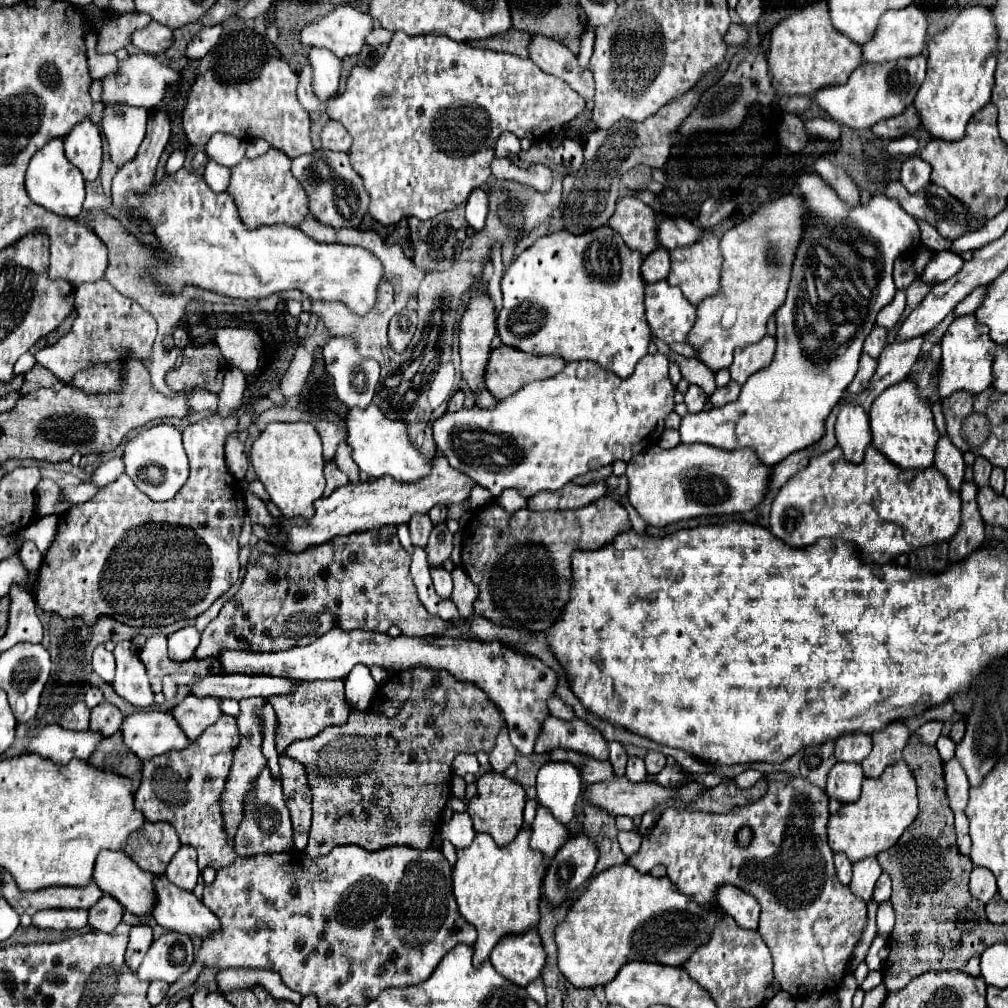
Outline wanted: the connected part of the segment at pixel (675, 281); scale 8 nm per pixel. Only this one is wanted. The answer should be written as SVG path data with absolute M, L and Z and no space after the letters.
M707 232L697 244L671 250L671 274L667 276L667 282L671 286L679 286L685 298L697 306L697 302L703 302L703 298L715 296L719 292L721 266L723 266L723 256L719 252L719 238Z

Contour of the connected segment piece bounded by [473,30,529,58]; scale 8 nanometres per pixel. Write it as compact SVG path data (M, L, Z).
M509 30L501 38L473 42L473 46L491 48L495 52L507 52L507 54L515 54L515 56L521 56L521 58L529 58L529 54L527 54L527 34L519 32L519 30Z

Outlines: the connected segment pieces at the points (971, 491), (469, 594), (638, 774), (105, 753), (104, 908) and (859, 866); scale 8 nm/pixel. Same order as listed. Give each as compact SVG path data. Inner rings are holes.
M967 480L961 486L961 500L963 500L961 526L949 542L951 562L963 560L965 556L969 556L973 550L977 550L983 544L985 526L983 526L983 520L979 518L979 504L975 502L977 488L979 486L975 482L967 482Z
M455 568L451 572L451 576L453 576L453 584L455 584L451 600L455 602L459 614L463 618L469 618L469 614L473 614L473 602L477 600L477 588L469 580L469 576L465 574L463 568Z
M629 756L627 760L627 768L625 768L625 776L631 780L631 782L643 782L647 770L645 770L645 764L641 758L637 756Z
M115 732L105 742L97 746L89 762L101 770L113 770L121 776L131 778L133 790L139 788L141 782L141 758L135 758L131 750L127 750L127 744L123 742L123 734Z
M107 894L101 896L101 900L89 908L89 926L93 926L99 932L113 932L123 918L123 906Z
M863 858L863 860L853 864L853 878L851 878L849 888L857 898L869 902L879 876L881 876L881 866L877 864L877 860Z

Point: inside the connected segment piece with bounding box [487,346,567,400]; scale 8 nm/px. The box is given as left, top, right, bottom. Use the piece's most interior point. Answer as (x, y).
(509, 369)

